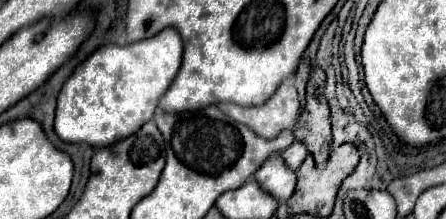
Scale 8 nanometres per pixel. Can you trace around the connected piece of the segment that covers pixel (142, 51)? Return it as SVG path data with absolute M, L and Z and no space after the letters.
M162 32L162 36L138 44L100 46L64 82L58 94L54 132L64 142L86 142L94 148L104 148L132 136L154 116L160 96L180 68L180 60L182 40L178 32Z

